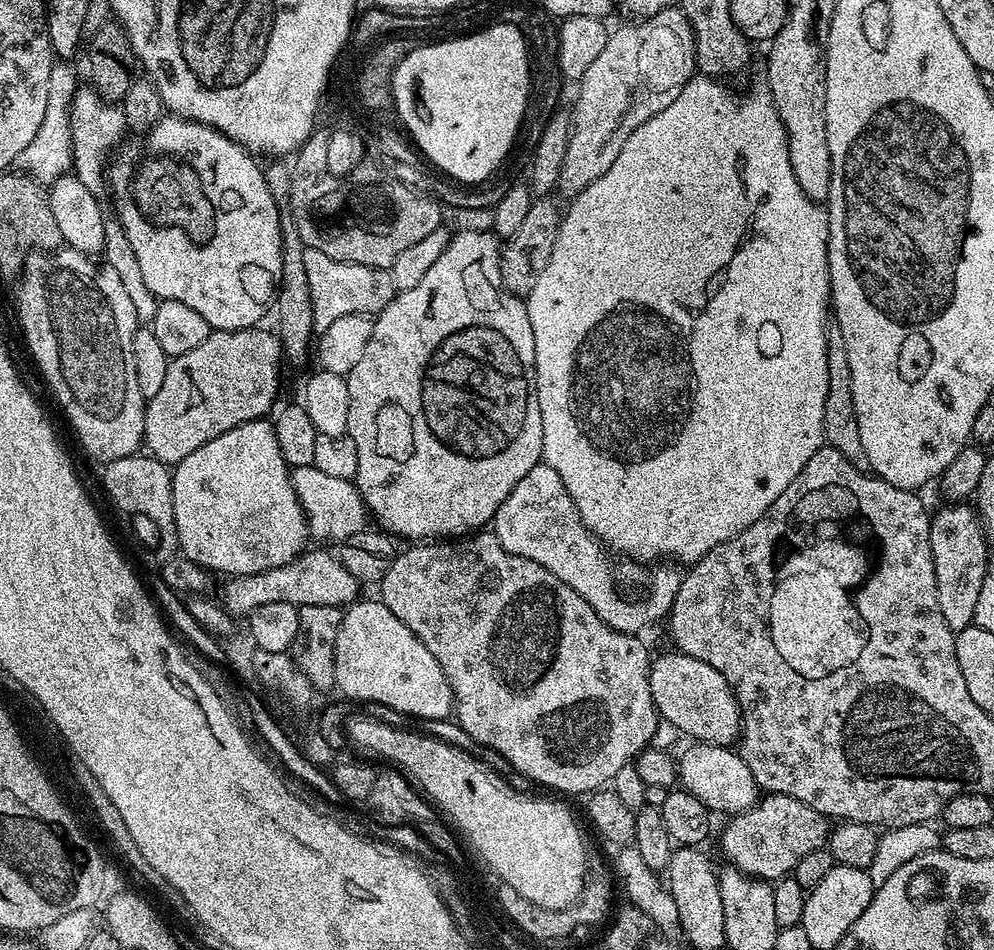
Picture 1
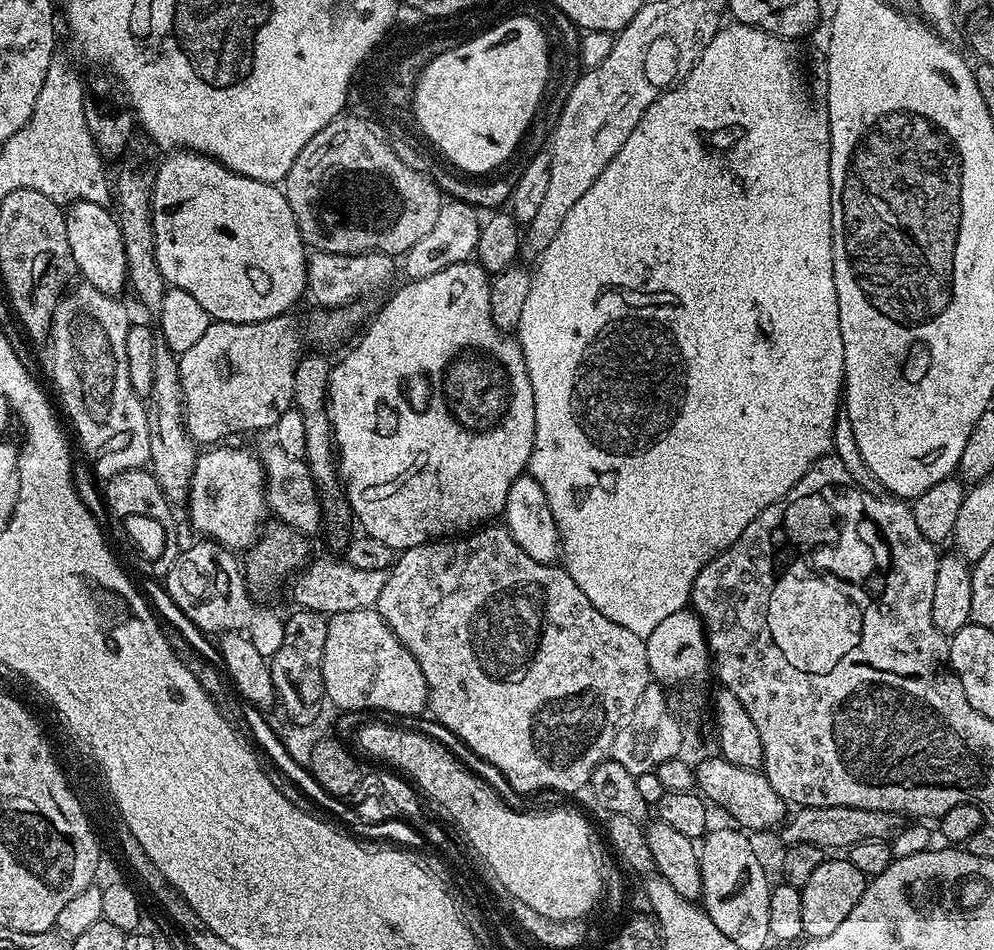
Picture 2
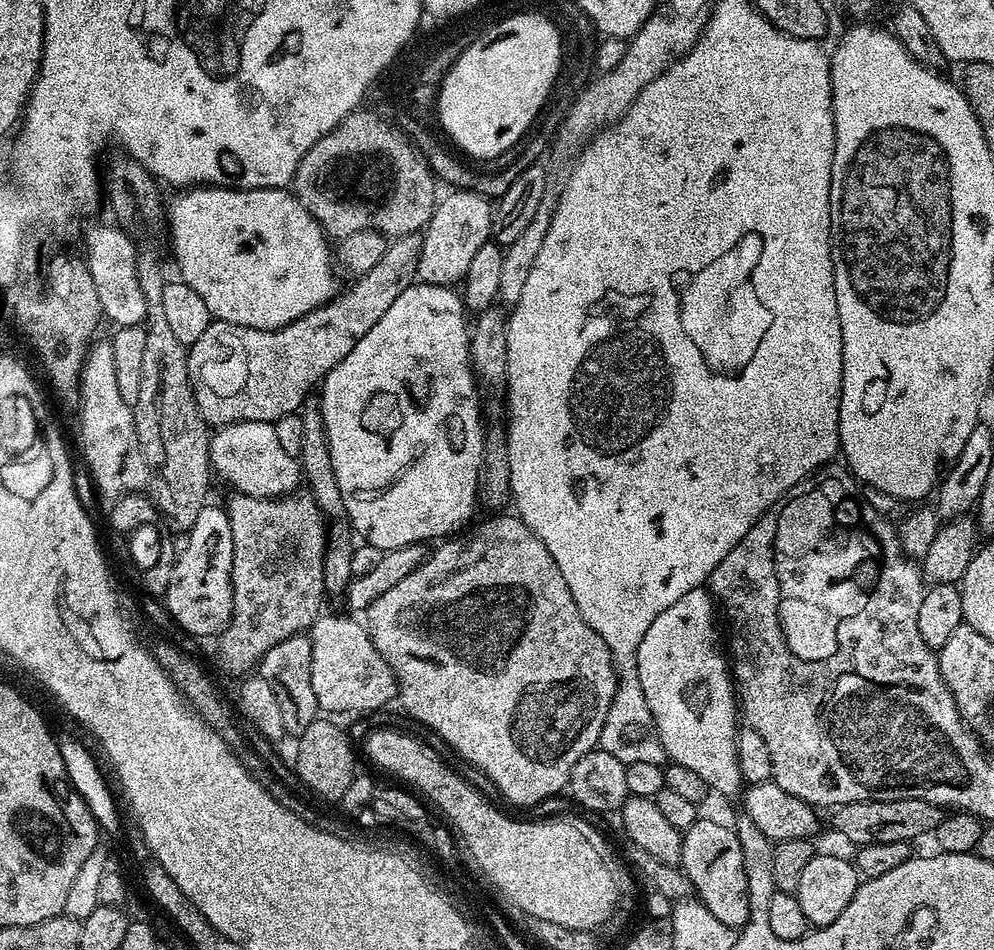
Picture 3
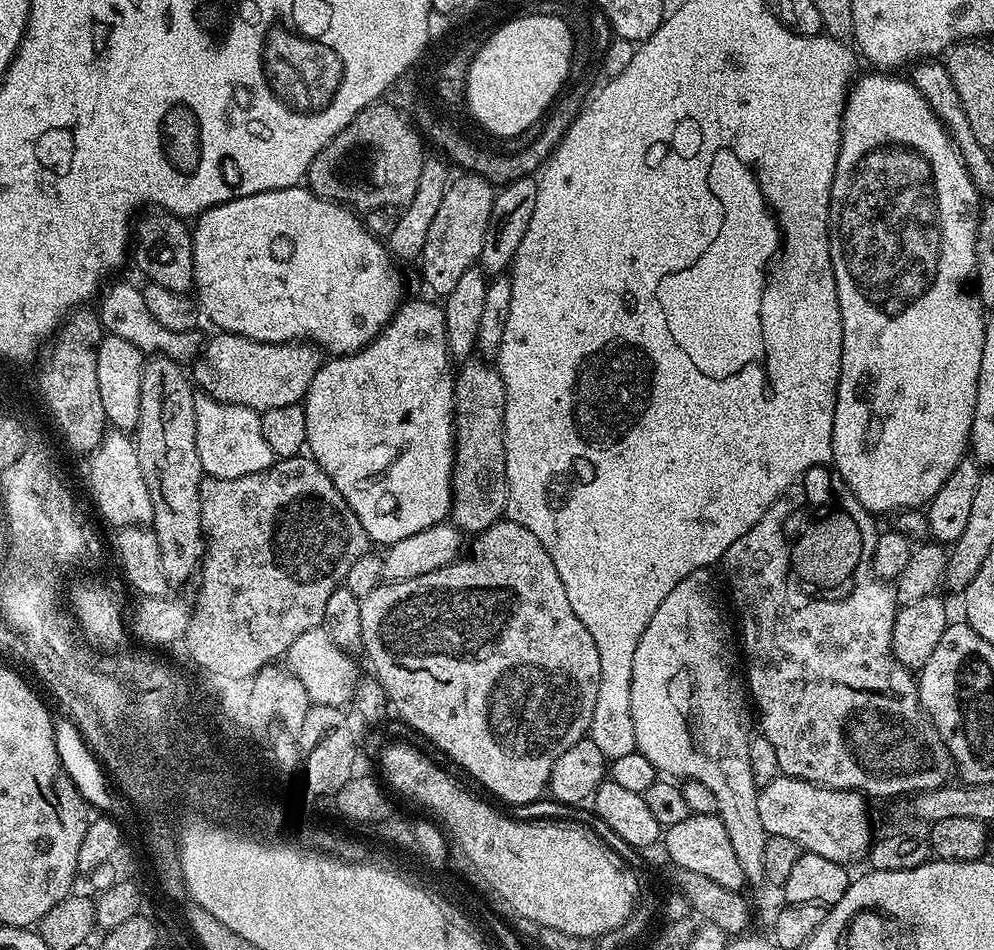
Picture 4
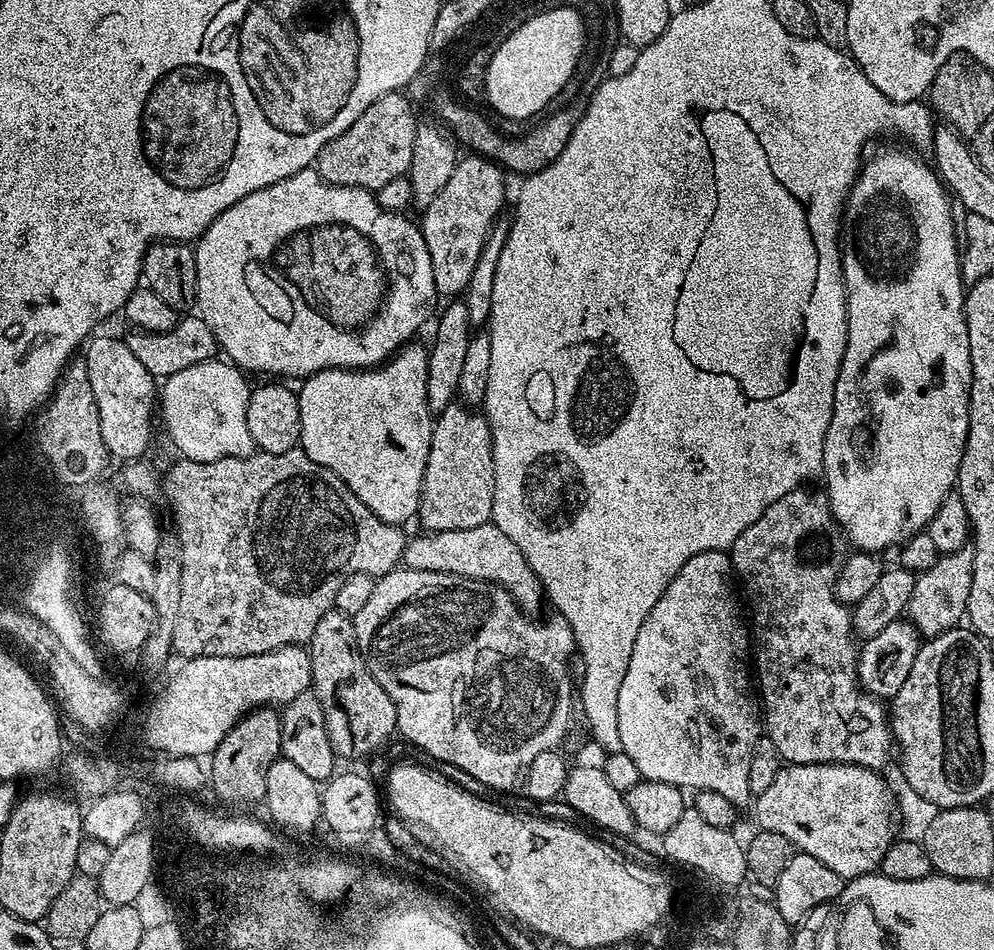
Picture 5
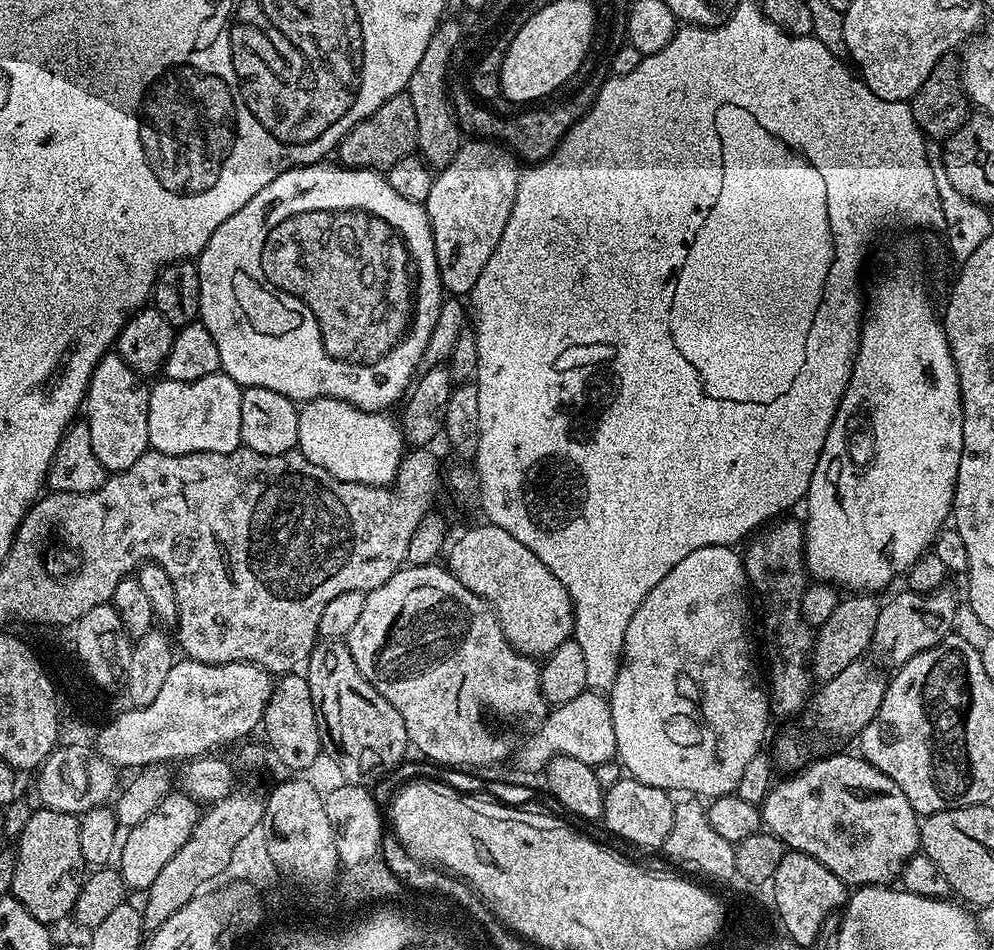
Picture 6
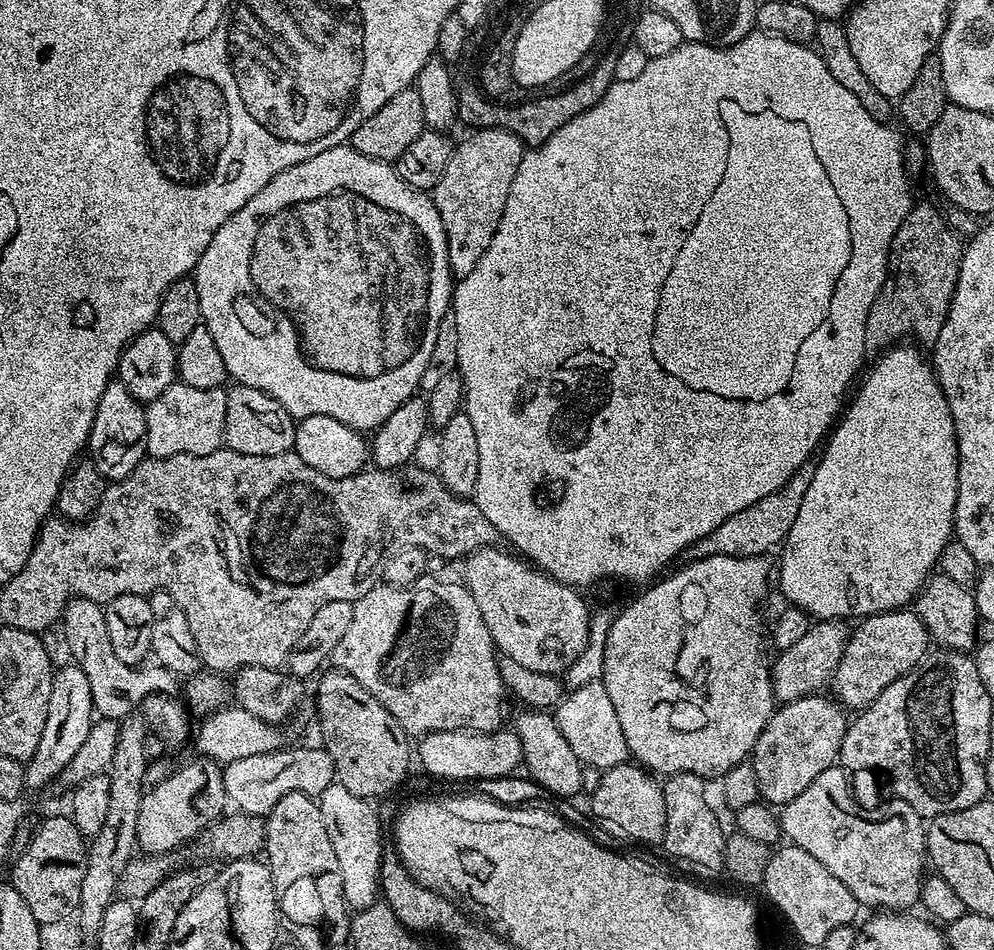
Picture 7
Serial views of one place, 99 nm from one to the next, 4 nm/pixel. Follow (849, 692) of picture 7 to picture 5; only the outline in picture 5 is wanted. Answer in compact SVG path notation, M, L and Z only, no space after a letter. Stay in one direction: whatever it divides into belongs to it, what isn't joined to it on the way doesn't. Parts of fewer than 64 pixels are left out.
M971 546L937 555L934 566L917 575L906 616L921 637L940 636L943 632L957 627L965 619L970 598L970 582L973 578L974 550Z

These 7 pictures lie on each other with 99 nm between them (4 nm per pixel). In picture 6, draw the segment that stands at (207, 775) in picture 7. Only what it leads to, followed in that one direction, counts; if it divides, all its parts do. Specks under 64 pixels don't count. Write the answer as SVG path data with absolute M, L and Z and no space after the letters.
M176 790L164 797L164 801L159 804L142 822L138 822L133 828L127 829L125 838L118 848L118 871L123 878L125 885L129 889L140 888L146 890L158 878L158 873L162 871L162 866L182 850L186 838L194 830L197 820L202 812L197 801L183 791Z

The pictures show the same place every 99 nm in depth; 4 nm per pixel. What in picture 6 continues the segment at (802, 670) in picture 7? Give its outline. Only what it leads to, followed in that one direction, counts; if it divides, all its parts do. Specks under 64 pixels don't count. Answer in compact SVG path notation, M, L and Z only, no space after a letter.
M848 594L834 606L834 614L815 629L814 643L810 653L810 672L817 681L823 682L842 674L846 666L857 663L863 652L872 645L874 622L878 622L881 601L872 594Z

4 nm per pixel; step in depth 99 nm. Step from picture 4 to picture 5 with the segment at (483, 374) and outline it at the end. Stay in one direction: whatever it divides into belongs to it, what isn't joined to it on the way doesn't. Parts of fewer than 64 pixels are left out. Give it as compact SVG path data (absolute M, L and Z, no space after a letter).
M460 402L444 407L435 417L430 438L430 454L426 458L424 481L420 491L418 521L424 532L445 532L461 528L470 530L482 526L492 519L494 510L494 458L492 457L492 435L483 411Z

